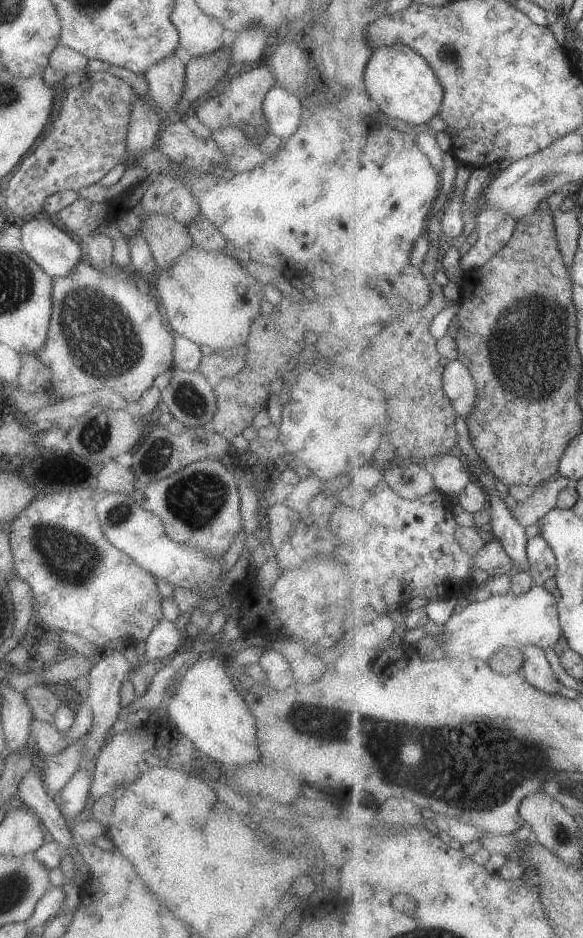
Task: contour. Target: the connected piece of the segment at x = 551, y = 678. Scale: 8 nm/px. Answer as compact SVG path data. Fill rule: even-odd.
M530 644L528 648L522 648L522 652L526 654L526 664L522 668L526 672L528 680L534 686L540 687L550 694L560 694L564 684L560 682L560 678L558 678L544 648Z

